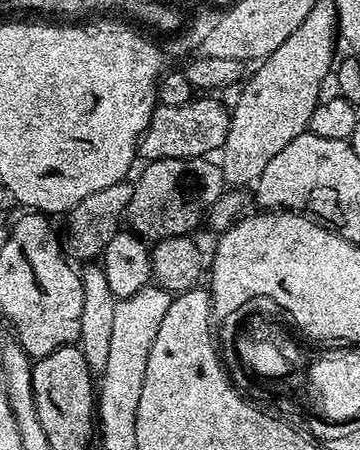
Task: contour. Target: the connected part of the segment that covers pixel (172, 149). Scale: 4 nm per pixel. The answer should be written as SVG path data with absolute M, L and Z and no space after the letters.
M195 96L181 108L156 105L147 130L139 140L137 154L147 162L162 158L202 158L222 151L225 136L229 136L230 109L222 106L215 96Z

